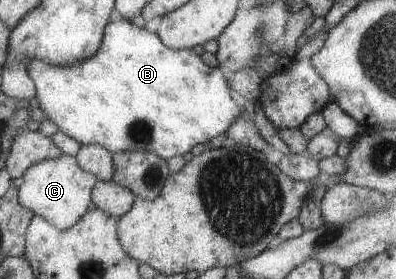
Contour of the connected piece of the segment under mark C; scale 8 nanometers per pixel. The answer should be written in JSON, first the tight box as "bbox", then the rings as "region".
{"bbox":[18,154,97,230],"region":[[[61,154],[31,165],[23,174],[18,190],[18,201],[34,215],[47,219],[59,230],[69,229],[77,222],[89,206],[89,192],[97,179],[78,165],[75,157]]]}

